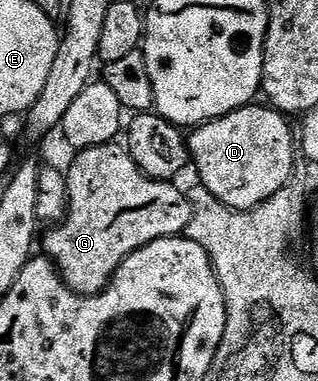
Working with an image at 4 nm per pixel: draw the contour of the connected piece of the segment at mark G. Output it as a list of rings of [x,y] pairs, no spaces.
[[[117,143],[89,147],[78,152],[67,172],[69,178],[69,214],[59,225],[44,234],[44,256],[53,262],[65,285],[83,297],[93,297],[108,287],[117,269],[135,251],[164,237],[179,237],[188,230],[193,206],[188,196],[176,189],[176,184],[148,177],[131,159],[128,148]]]

